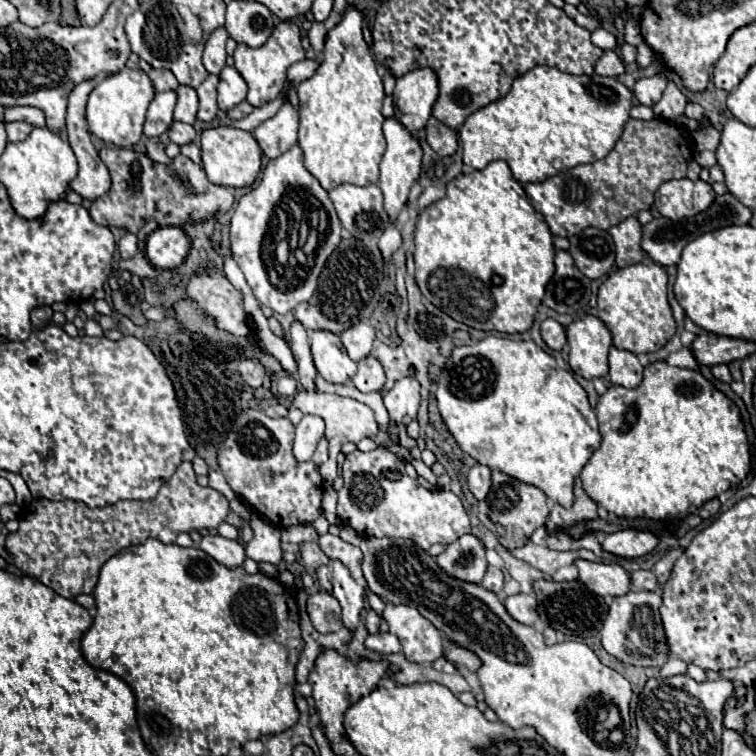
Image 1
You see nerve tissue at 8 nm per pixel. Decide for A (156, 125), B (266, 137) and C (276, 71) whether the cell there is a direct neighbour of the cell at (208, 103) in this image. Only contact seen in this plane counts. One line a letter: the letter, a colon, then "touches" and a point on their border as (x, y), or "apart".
A: apart
B: apart
C: apart

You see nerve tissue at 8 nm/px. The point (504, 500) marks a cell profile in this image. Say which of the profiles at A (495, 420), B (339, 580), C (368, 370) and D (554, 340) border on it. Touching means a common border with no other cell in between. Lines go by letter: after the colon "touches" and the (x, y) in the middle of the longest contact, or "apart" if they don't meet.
A: touches (523, 482)
B: apart
C: apart
D: apart

